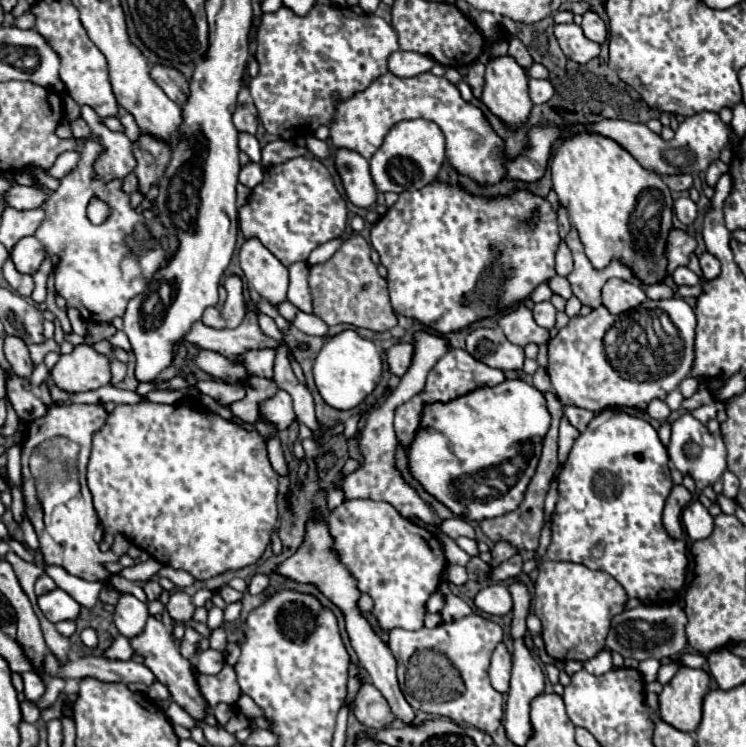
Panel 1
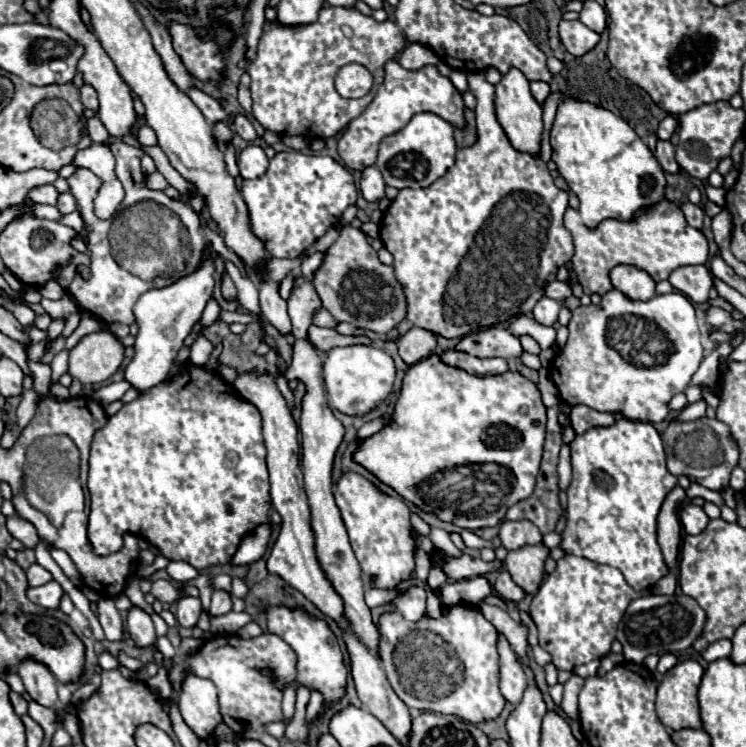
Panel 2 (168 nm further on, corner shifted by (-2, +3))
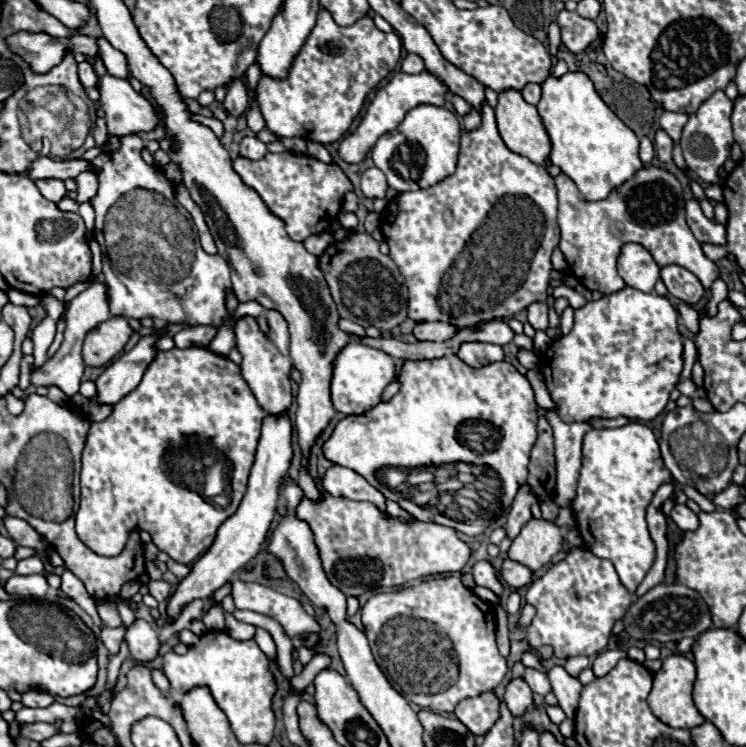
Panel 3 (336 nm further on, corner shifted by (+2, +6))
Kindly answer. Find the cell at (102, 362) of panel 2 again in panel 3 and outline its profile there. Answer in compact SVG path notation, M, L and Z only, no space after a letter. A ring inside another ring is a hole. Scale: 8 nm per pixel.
M110 317L108 321L94 327L84 341L82 357L86 365L102 367L112 361L118 353L122 353L124 345L132 335L132 327L126 317Z

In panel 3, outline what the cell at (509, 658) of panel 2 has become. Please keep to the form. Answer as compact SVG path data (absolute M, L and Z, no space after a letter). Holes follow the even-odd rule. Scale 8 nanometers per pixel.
M512 679L506 687L504 701L514 717L522 717L528 711L528 707L534 703L532 689L526 685L524 679Z

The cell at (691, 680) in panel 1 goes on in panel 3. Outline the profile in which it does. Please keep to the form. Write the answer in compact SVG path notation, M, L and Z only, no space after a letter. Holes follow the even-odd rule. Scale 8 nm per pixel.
M676 653L670 655L662 661L662 669L654 673L654 685L652 691L648 695L648 705L652 709L652 713L666 725L670 727L684 727L684 729L692 729L702 725L706 719L700 715L700 711L696 709L694 701L692 701L692 685L696 679L696 667L690 659L686 659L684 655Z

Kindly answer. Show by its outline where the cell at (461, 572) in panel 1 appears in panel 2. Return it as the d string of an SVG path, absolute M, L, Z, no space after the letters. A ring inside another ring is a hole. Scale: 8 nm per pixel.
M432 526L432 532L430 532L430 540L432 540L432 544L434 544L434 548L438 548L438 550L442 550L442 552L446 552L448 556L452 556L452 558L460 558L460 550L450 542L450 536L448 536L448 532L444 530L444 528L438 528L438 526Z

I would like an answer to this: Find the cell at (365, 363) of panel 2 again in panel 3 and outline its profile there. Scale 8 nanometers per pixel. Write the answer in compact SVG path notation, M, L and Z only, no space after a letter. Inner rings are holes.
M348 343L334 361L332 375L332 403L344 415L362 415L380 403L384 387L396 377L394 361L388 353L368 347L364 343Z

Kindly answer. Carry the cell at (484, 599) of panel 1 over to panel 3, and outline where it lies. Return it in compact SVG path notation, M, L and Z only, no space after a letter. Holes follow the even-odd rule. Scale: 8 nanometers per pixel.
M504 559L504 563L502 563L502 579L510 587L520 589L520 587L532 583L532 577L534 577L534 573L528 567L524 567L522 563L516 563L512 559Z

